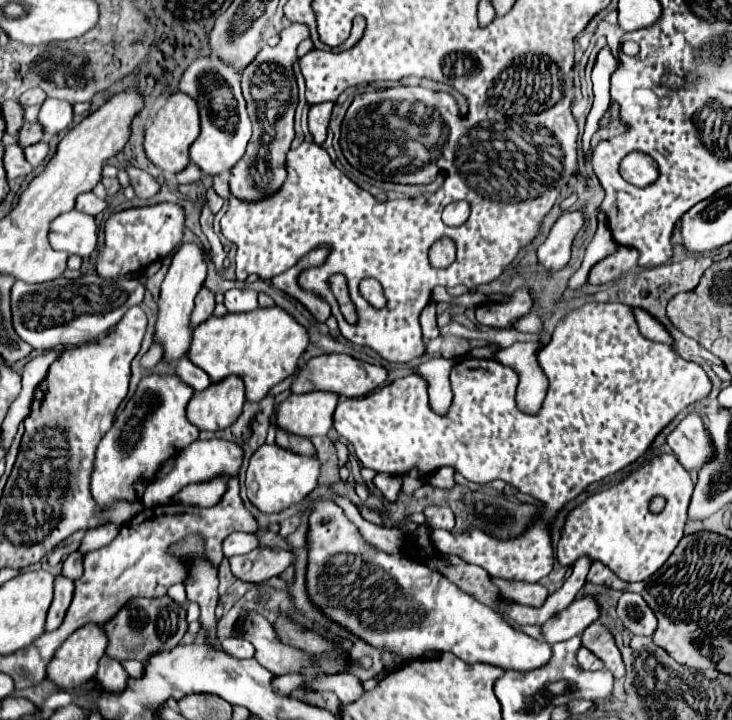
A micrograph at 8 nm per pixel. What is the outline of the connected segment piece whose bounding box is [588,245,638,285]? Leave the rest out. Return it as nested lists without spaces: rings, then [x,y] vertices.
[[[618,245],[618,249],[614,253],[604,257],[602,261],[598,261],[590,269],[588,283],[590,285],[608,283],[608,281],[616,279],[618,275],[630,271],[636,265],[636,261],[638,261],[638,251],[634,247],[622,247],[622,245]]]

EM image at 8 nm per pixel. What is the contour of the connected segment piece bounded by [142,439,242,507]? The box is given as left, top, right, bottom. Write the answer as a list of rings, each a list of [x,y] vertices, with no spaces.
[[[208,439],[208,441],[194,441],[192,445],[188,445],[186,449],[182,449],[182,453],[178,453],[176,461],[174,461],[174,469],[170,473],[166,473],[164,477],[158,477],[154,481],[154,485],[150,485],[150,489],[146,489],[142,503],[144,507],[156,507],[156,505],[168,505],[172,503],[172,497],[186,485],[190,483],[202,483],[208,479],[214,479],[218,475],[236,475],[242,463],[242,449],[238,445],[234,445],[232,441],[224,441],[224,439]]]

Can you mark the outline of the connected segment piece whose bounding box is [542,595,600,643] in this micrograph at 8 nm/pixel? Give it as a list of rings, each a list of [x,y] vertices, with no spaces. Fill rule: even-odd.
[[[584,595],[576,601],[572,601],[564,611],[556,613],[542,625],[544,639],[548,643],[568,641],[576,635],[582,635],[582,631],[594,623],[600,617],[600,605],[596,595]]]

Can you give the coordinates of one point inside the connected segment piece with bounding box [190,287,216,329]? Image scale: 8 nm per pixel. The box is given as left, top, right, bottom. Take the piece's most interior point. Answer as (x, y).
(205, 303)

